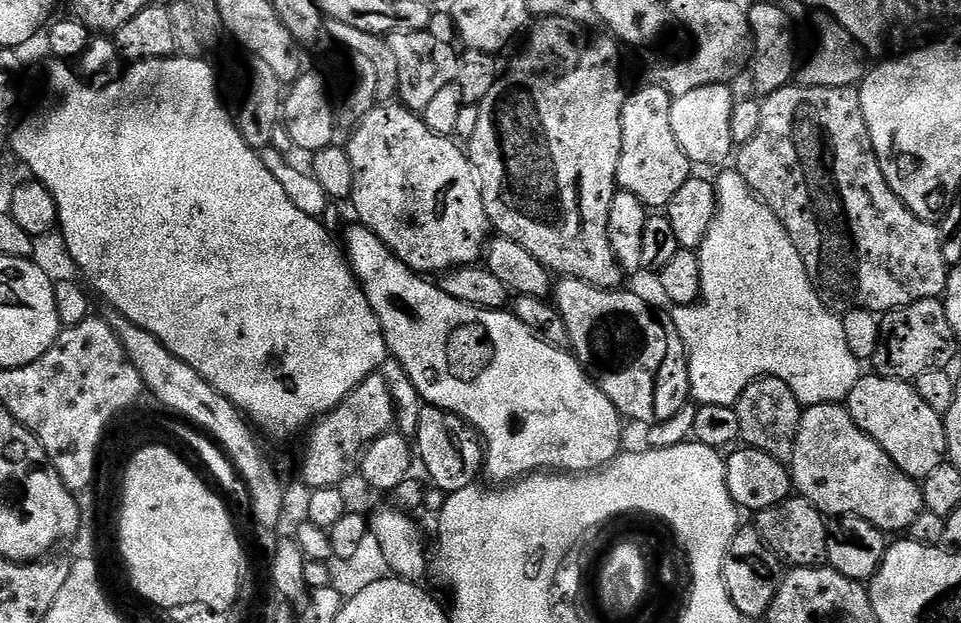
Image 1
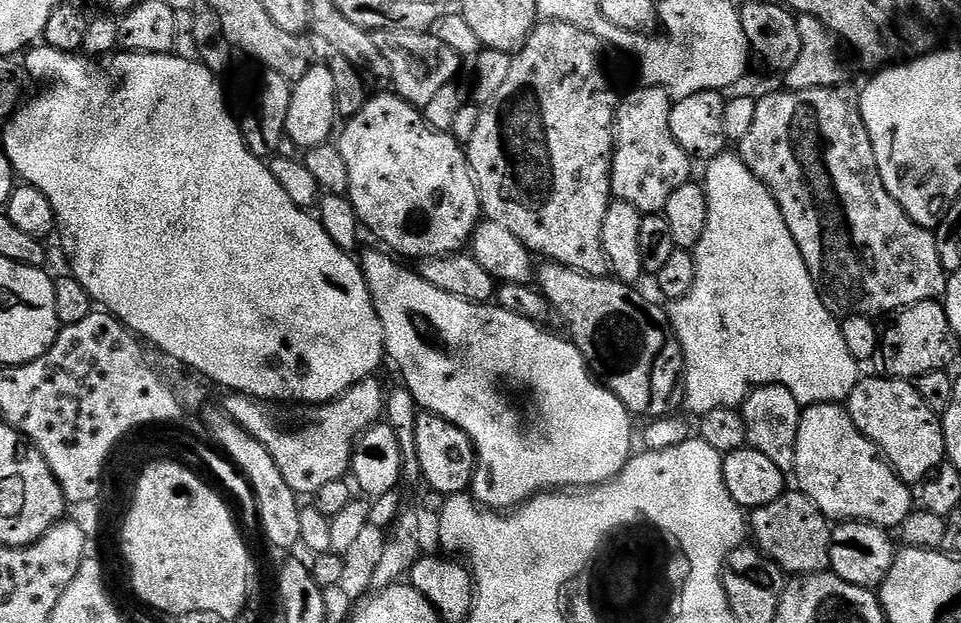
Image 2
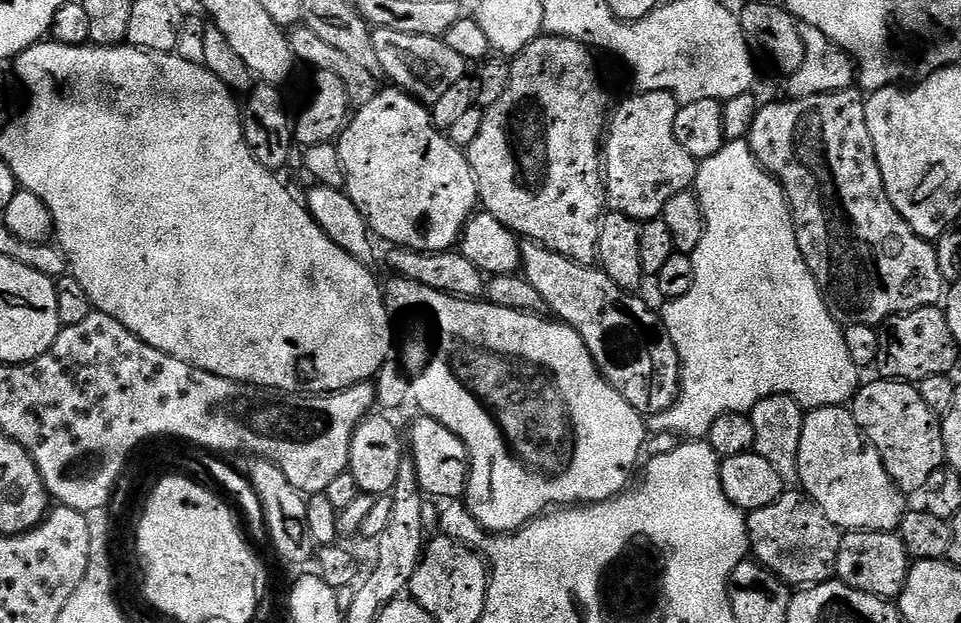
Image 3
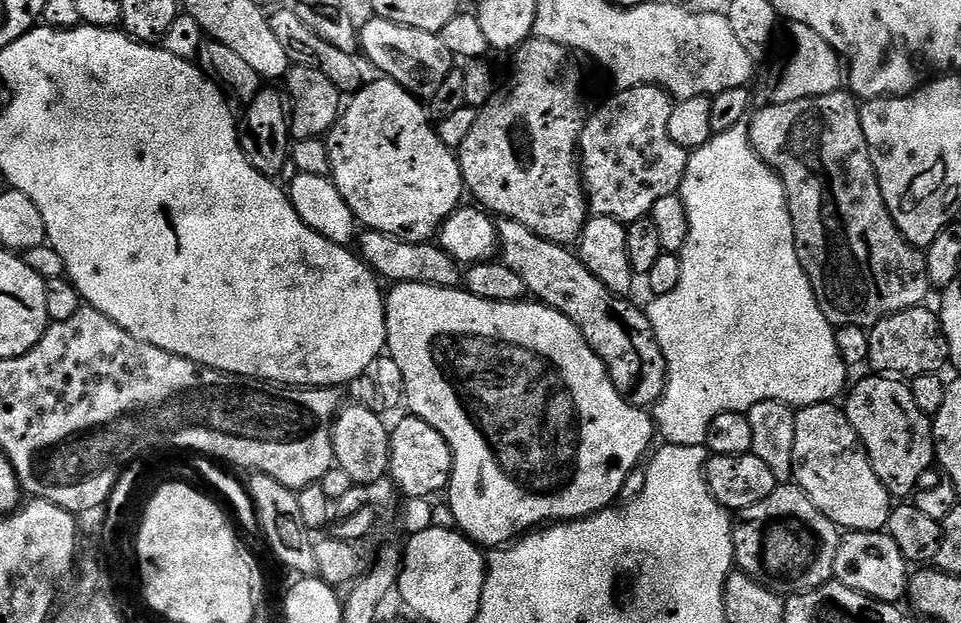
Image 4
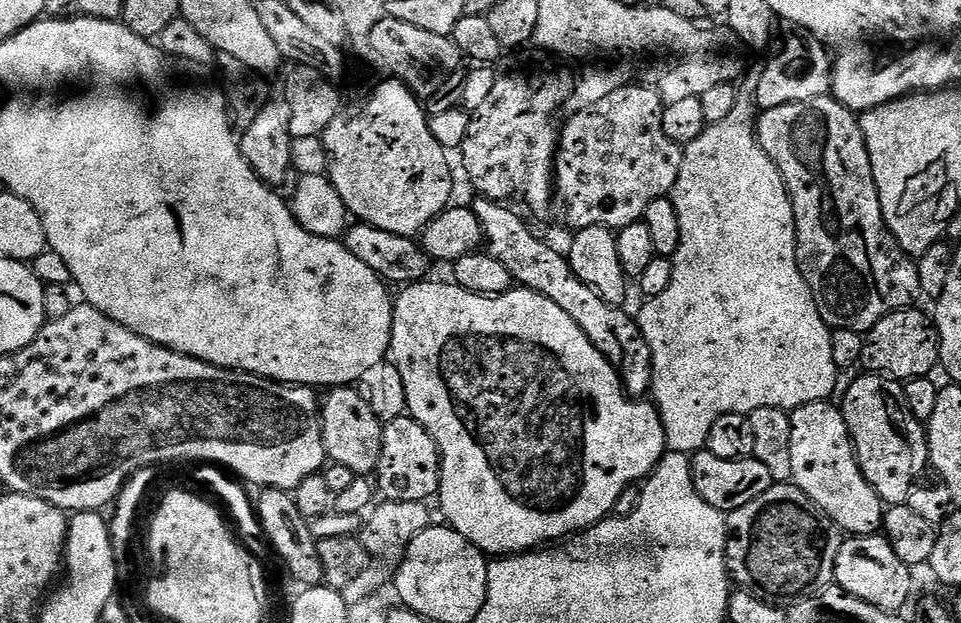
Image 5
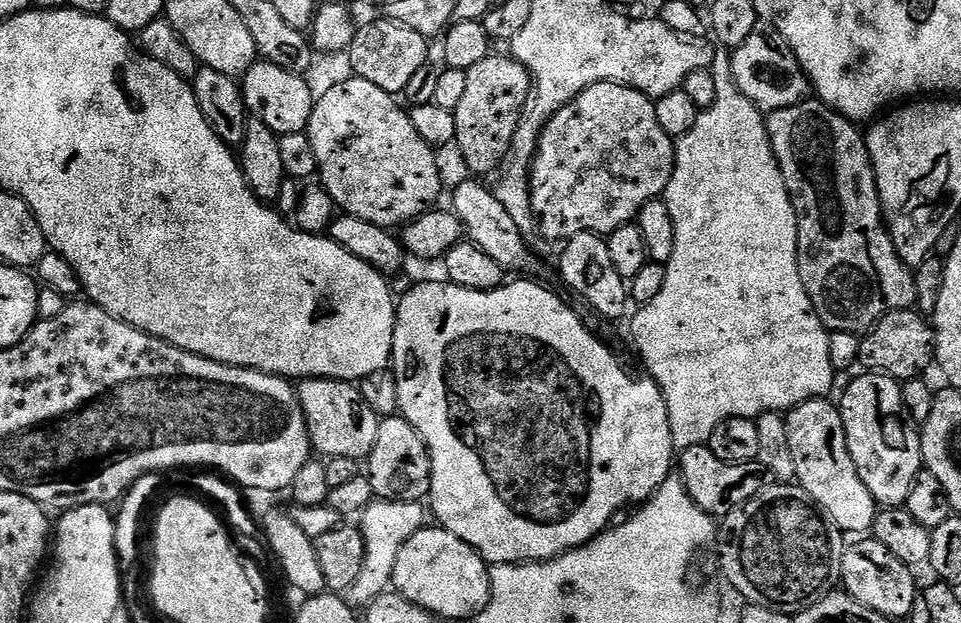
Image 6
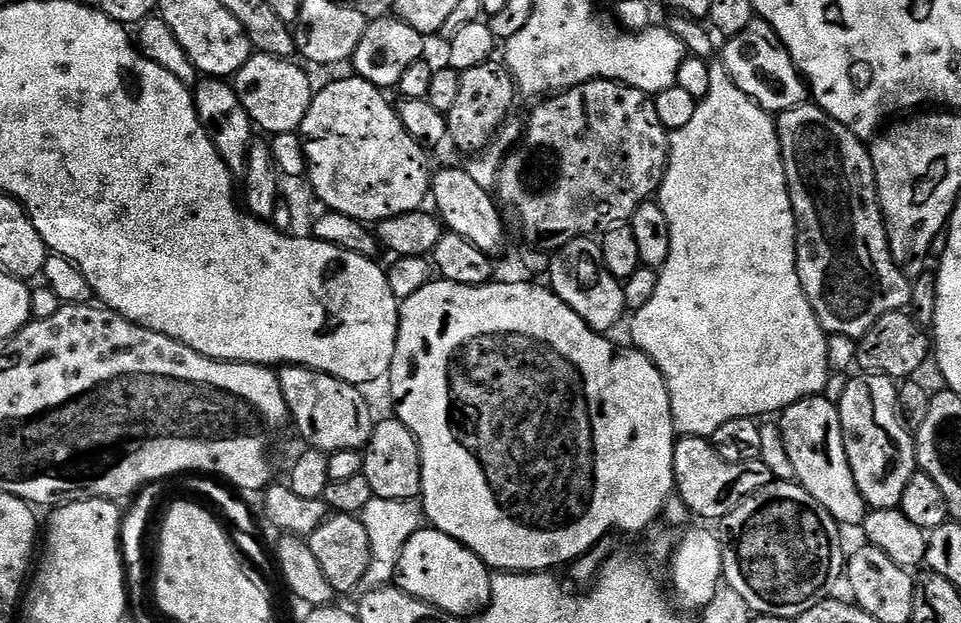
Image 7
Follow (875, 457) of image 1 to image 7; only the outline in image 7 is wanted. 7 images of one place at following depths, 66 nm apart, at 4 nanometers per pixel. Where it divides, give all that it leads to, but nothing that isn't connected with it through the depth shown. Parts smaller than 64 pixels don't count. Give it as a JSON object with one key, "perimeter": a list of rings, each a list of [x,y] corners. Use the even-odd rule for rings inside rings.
{"perimeter":[[[824,394],[808,396],[794,402],[779,413],[778,427],[782,442],[786,442],[786,454],[790,454],[794,466],[795,483],[801,484],[836,519],[837,524],[860,526],[870,509],[858,490],[858,482],[854,482],[854,470],[850,470],[846,458],[839,407],[826,397]]]}

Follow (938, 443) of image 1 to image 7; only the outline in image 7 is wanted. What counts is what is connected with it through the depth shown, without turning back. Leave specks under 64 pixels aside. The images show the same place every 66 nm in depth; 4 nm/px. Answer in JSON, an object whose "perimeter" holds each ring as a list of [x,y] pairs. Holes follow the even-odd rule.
{"perimeter":[[[856,374],[856,377],[841,390],[840,400],[838,399],[846,458],[850,462],[850,470],[854,470],[854,482],[858,482],[858,490],[862,494],[864,502],[872,510],[899,508],[902,502],[902,494],[906,494],[906,486],[910,486],[910,478],[918,470],[916,438],[900,417],[899,393],[897,381],[888,376]]]}

